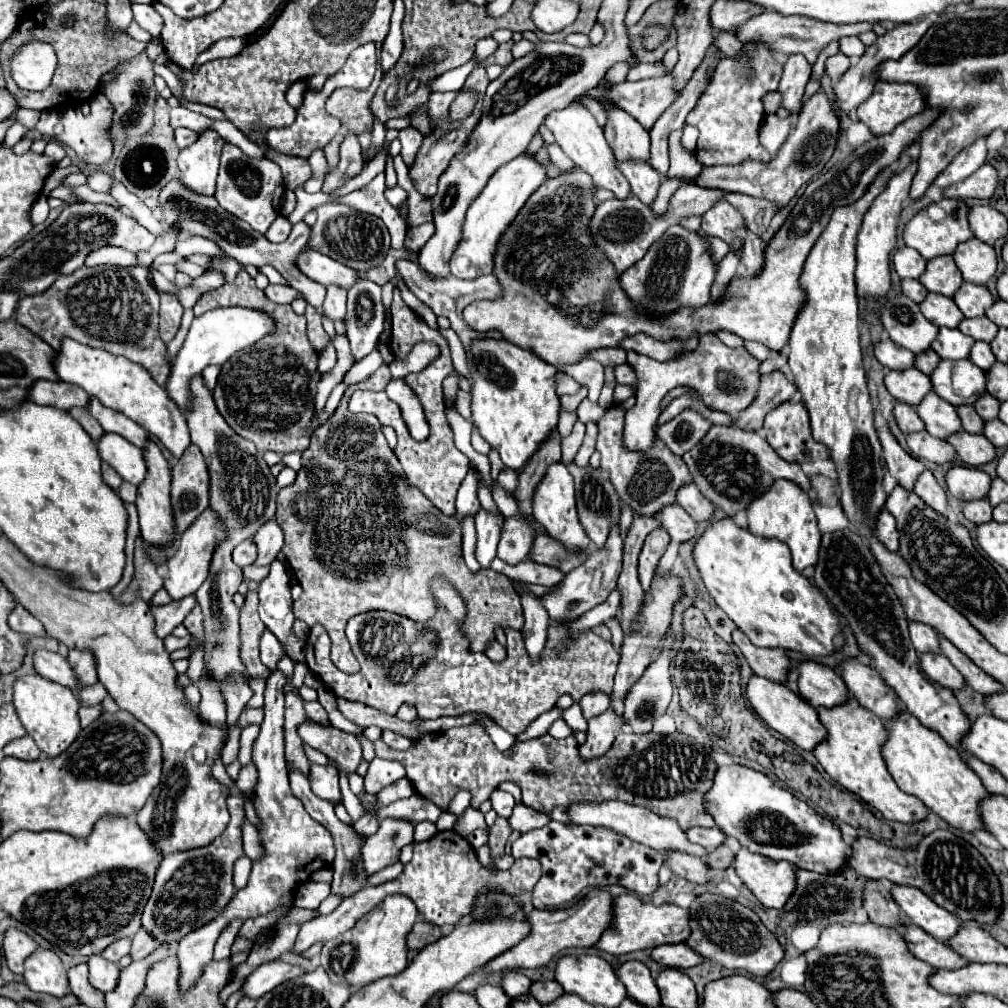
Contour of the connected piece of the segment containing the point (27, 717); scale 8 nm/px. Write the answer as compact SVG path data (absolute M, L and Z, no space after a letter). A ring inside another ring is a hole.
M26 675L14 683L14 707L28 735L36 741L40 751L52 759L58 757L62 751L66 751L82 729L78 721L80 709L78 697L70 689L52 683L42 675Z

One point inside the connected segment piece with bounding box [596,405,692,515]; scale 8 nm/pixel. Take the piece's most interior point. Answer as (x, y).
(648, 482)

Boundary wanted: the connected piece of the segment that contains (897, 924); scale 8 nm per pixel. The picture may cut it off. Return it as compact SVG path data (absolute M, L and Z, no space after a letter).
M886 879L882 881L868 881L866 895L864 895L864 909L872 923L882 927L900 929L908 923L906 915L898 907L898 903L890 894L892 883Z

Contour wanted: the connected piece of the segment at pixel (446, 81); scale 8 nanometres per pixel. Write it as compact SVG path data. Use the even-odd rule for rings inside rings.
M468 61L462 67L456 67L456 69L446 71L444 75L440 75L438 79L432 81L430 91L458 91L458 89L462 89L466 77L472 73L474 67L476 67L476 61Z

